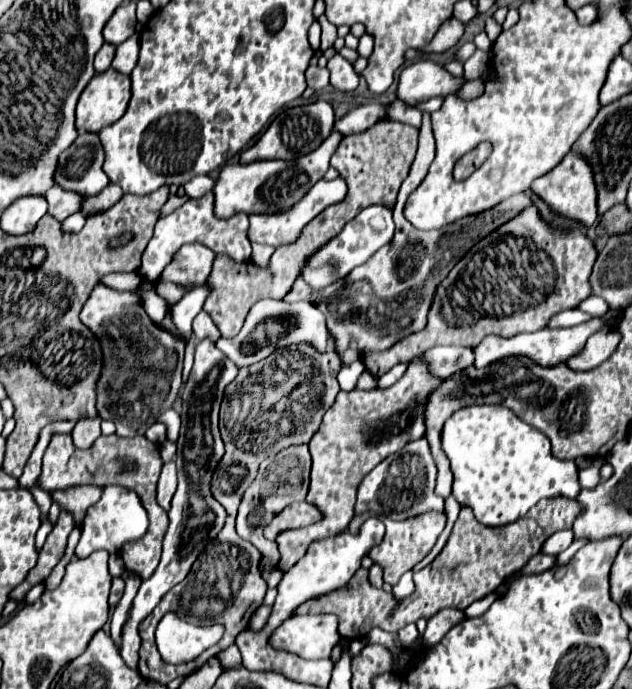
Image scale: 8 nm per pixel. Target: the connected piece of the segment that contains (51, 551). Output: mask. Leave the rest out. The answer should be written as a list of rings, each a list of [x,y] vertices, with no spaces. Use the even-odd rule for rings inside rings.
[[[61,510],[58,521],[48,535],[42,550],[38,555],[37,564],[33,567],[25,580],[11,592],[11,598],[17,602],[25,600],[25,594],[39,582],[45,580],[51,573],[52,569],[62,558],[67,539],[74,529],[74,520],[67,510]]]

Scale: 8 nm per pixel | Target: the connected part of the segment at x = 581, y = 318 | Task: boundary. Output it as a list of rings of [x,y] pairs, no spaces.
[[[578,309],[567,310],[555,315],[548,322],[545,329],[552,330],[553,328],[566,328],[581,324],[591,320],[591,316],[579,311]]]

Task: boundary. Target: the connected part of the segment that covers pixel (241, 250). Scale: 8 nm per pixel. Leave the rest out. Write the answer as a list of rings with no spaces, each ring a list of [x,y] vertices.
[[[205,194],[197,200],[187,200],[181,208],[171,212],[169,216],[163,216],[155,224],[155,234],[147,244],[147,250],[143,254],[143,264],[139,268],[139,274],[149,280],[157,282],[159,274],[165,270],[165,266],[171,262],[173,254],[183,246],[191,242],[201,242],[207,248],[211,248],[215,254],[229,254],[237,262],[245,262],[251,258],[251,242],[247,238],[249,220],[247,214],[235,214],[231,218],[215,218],[213,214],[213,194]]]

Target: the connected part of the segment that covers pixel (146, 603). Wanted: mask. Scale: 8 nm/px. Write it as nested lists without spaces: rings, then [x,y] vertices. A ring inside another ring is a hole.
[[[205,338],[197,344],[193,370],[181,392],[181,398],[183,398],[181,434],[177,440],[177,458],[175,458],[179,484],[177,484],[177,492],[173,496],[171,510],[169,510],[169,528],[163,538],[161,562],[149,578],[141,580],[141,586],[137,590],[129,618],[123,628],[121,658],[125,660],[129,668],[137,668],[137,662],[139,662],[139,644],[141,644],[139,624],[145,620],[147,614],[151,614],[151,610],[159,604],[163,594],[187,576],[191,564],[197,560],[205,544],[211,544],[217,538],[219,530],[223,528],[225,510],[211,494],[211,476],[225,454],[223,440],[217,428],[219,404],[223,398],[225,386],[233,382],[235,376],[237,376],[237,366],[215,346],[215,342]]]

